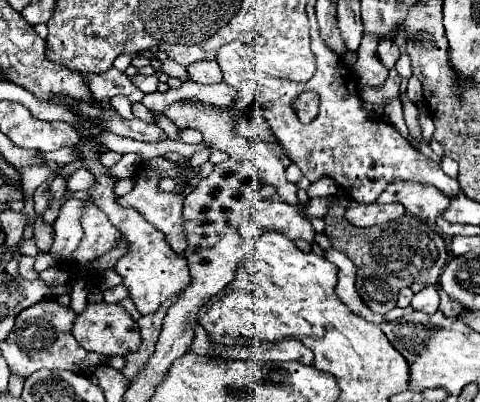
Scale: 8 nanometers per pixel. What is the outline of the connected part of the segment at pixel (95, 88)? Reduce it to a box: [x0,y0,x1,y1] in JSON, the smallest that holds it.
[87,67,145,103]

